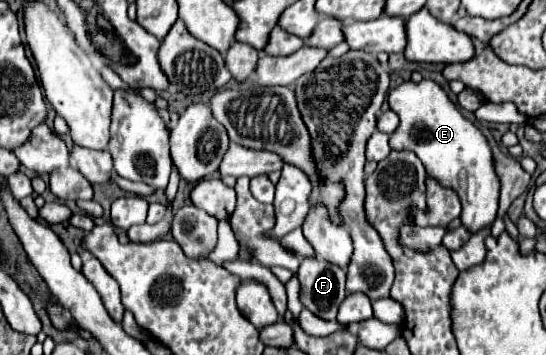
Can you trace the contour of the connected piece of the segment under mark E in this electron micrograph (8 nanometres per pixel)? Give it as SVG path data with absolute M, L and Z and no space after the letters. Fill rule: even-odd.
M411 80L403 82L389 90L387 100L401 120L399 128L391 134L391 150L415 152L433 180L457 192L463 206L463 226L467 226L473 234L491 226L497 216L501 184L495 172L491 146L483 132L459 112L447 92L433 80L421 80L417 84Z

